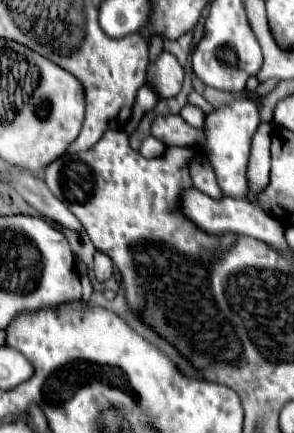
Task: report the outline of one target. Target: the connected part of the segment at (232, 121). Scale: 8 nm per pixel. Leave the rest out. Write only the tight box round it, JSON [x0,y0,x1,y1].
[206,80,278,198]

